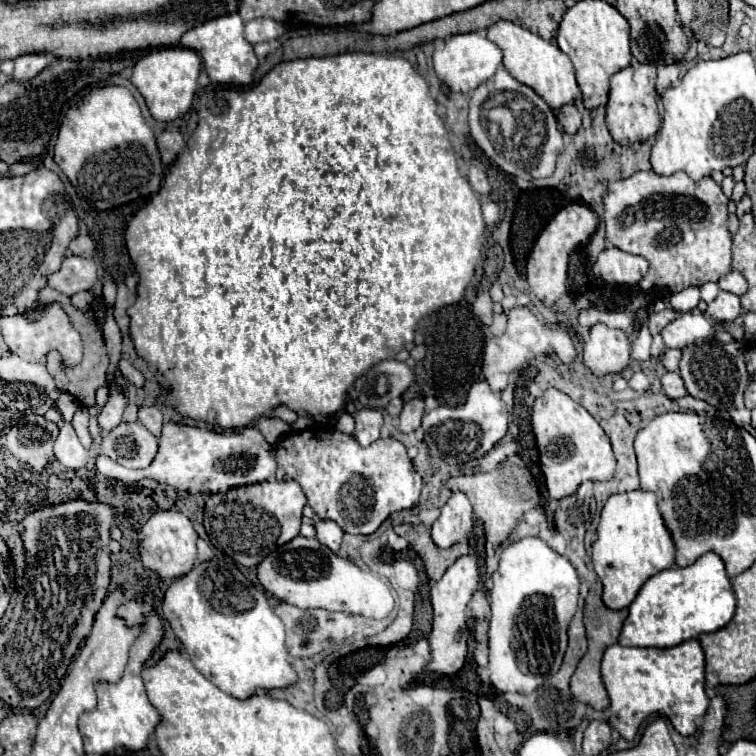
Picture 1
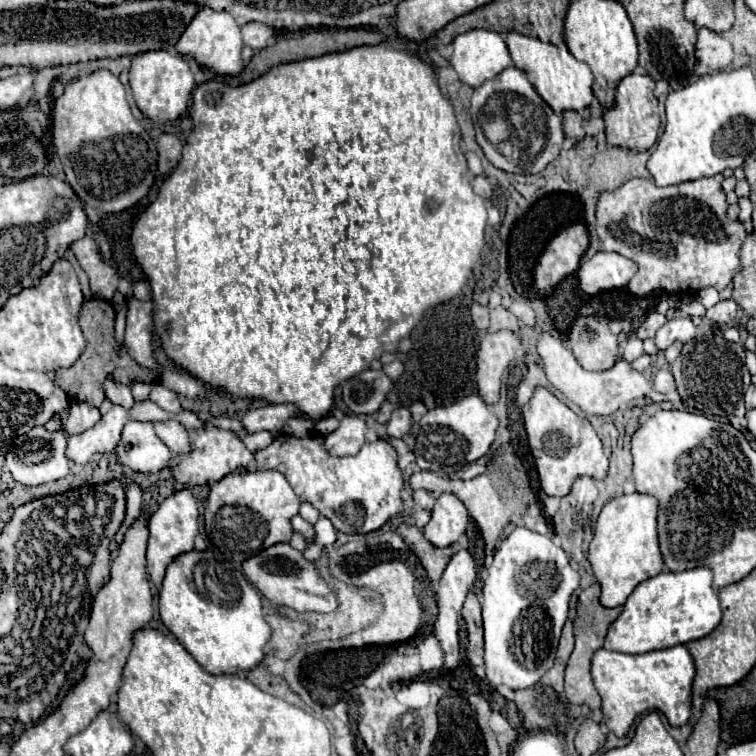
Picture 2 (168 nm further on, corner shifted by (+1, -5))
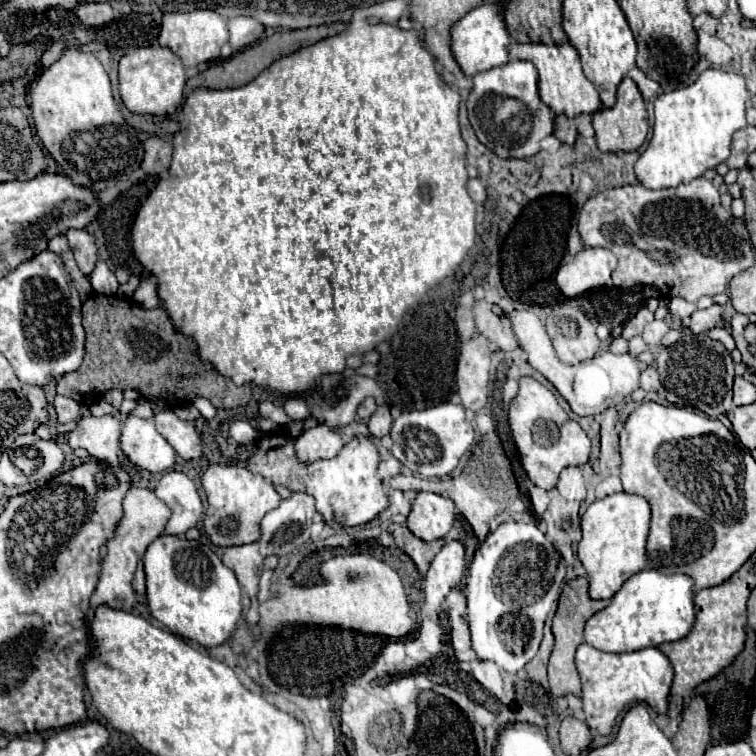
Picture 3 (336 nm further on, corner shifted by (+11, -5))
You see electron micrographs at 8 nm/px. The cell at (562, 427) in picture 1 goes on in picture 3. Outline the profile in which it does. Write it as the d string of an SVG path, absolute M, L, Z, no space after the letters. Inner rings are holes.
M523 376L519 380L519 392L509 404L509 426L521 464L531 482L539 488L551 490L565 466L581 466L589 460L591 442L585 430L565 414L565 410L557 404L555 394L531 376Z

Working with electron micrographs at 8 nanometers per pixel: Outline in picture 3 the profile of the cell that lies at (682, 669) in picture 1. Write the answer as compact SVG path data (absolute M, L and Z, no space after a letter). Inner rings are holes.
M579 644L575 654L575 664L583 684L581 702L583 702L585 722L591 730L597 730L599 734L607 736L617 720L617 714L621 714L627 706L635 702L645 702L659 714L667 712L667 696L673 682L673 668L667 656L659 648L609 654L589 644Z

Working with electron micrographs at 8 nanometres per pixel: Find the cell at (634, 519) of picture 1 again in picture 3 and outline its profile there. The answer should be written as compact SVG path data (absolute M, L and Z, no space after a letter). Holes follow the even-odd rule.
M611 494L595 500L581 516L583 538L579 542L579 560L587 570L589 596L595 600L613 598L613 594L629 580L633 574L641 572L647 564L645 540L649 534L649 502L637 494Z

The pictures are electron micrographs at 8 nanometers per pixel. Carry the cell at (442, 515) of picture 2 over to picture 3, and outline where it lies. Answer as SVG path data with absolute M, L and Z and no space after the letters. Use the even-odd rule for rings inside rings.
M417 492L407 516L407 528L421 540L443 538L455 522L455 508L449 498L433 492Z

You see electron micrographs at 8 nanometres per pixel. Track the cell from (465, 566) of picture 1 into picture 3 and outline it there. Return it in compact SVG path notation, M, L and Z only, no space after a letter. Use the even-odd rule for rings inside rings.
M457 540L447 542L431 562L431 568L424 578L425 606L424 615L439 622L442 603L447 592L461 582L465 574L465 550Z

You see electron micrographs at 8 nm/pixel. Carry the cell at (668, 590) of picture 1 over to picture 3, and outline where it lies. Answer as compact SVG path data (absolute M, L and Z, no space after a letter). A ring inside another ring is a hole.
M641 570L633 574L611 598L609 606L593 614L585 624L585 642L603 652L635 652L647 646L681 640L695 622L693 580L685 574L661 574Z

